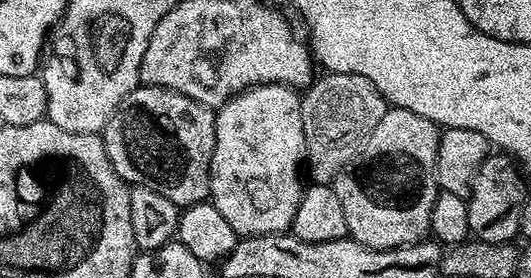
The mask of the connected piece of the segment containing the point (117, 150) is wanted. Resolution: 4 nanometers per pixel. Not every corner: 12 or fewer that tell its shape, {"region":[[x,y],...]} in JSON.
{"region":[[142,84],[109,164],[180,208],[208,201],[216,111]]}

